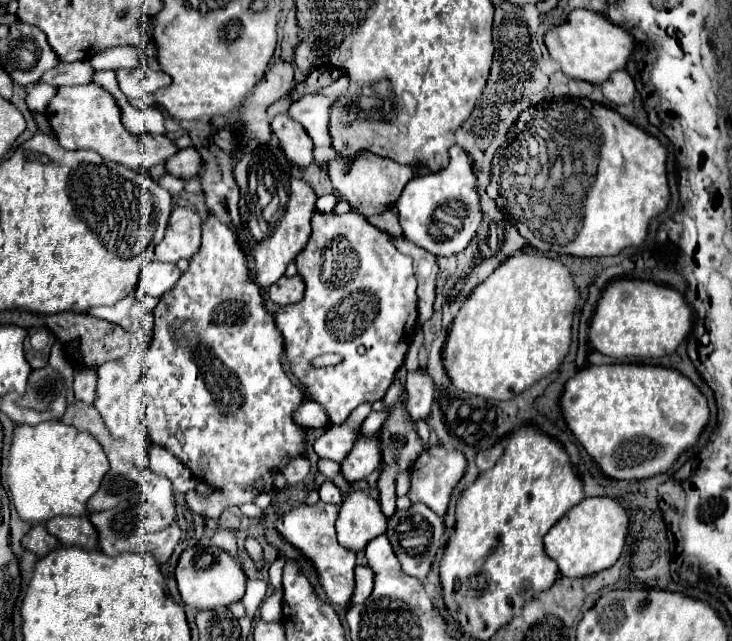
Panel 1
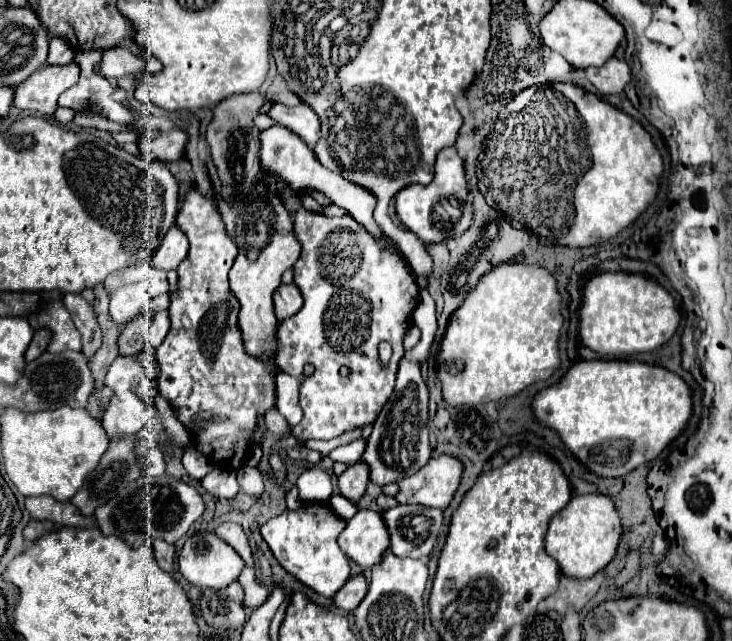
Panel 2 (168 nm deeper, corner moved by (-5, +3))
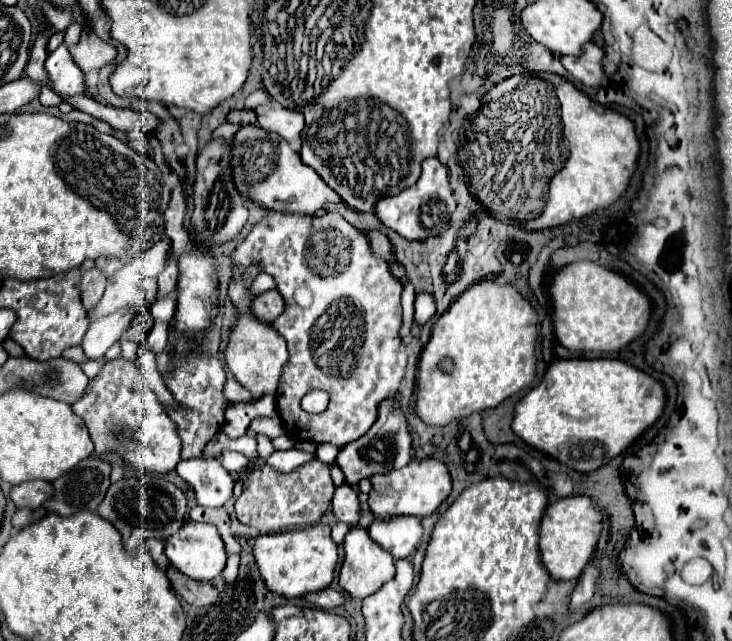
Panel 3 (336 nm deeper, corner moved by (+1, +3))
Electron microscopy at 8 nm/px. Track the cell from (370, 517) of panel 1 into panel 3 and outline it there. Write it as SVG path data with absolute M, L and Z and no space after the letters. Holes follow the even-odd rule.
M353 526L343 540L343 550L345 550L345 560L339 572L339 584L351 596L365 598L395 576L395 558L391 558L391 554L387 554L379 544L375 544L365 528Z

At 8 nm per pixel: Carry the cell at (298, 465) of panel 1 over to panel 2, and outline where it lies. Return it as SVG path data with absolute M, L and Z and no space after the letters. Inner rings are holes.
M269 410L269 412L265 412L263 418L265 418L265 424L275 438L279 438L279 434L283 434L289 428L287 420L279 414L279 410Z

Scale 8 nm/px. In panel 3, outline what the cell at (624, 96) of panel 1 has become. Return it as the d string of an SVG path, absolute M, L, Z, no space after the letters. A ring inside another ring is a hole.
M589 42L583 48L583 54L579 58L575 56L561 58L567 72L585 86L599 86L603 82L603 78L607 76L603 60L605 60L605 52L593 42Z

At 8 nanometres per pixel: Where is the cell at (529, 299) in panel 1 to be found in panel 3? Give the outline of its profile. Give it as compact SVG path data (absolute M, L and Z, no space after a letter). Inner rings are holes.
M489 276L481 282L469 286L451 306L449 310L433 324L431 338L421 352L419 368L417 368L417 414L425 424L445 426L455 418L463 418L471 412L481 412L487 408L499 406L503 400L527 388L537 370L537 310L525 298L515 284L505 282L501 278ZM445 356L451 356L455 362L455 370L445 374L437 368L437 362Z

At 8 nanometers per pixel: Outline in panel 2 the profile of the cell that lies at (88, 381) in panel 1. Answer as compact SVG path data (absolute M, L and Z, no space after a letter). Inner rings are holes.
M67 294L65 304L73 316L77 330L83 336L83 354L91 356L101 346L101 328L97 324L97 312L91 302L83 298L83 294Z

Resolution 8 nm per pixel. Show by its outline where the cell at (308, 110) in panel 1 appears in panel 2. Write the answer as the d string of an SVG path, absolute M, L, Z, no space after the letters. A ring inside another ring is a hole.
M273 104L269 116L287 130L293 130L303 142L307 142L309 148L315 148L319 140L319 118L307 104L299 104L293 108L283 104Z

